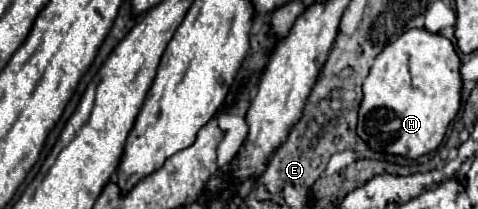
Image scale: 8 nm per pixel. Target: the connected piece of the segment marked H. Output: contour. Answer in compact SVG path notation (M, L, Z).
M410 29L390 43L364 81L358 137L378 153L420 157L434 151L462 107L460 57L450 39L426 29Z

